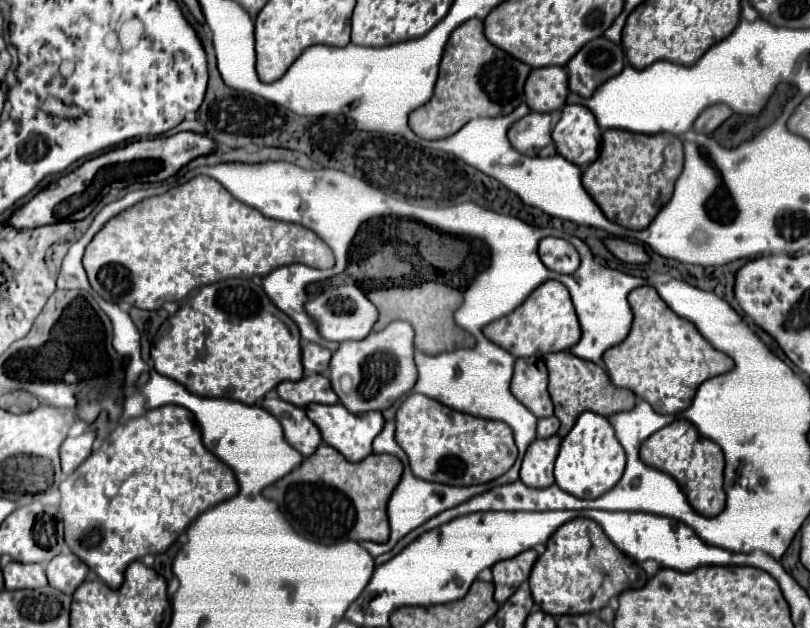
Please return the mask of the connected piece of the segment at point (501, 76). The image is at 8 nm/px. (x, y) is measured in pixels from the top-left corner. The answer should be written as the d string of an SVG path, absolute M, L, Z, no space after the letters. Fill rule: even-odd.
M482 20L464 22L446 44L434 96L410 114L412 132L424 140L440 140L458 132L472 118L510 114L524 102L524 82L530 70L528 64L486 40Z

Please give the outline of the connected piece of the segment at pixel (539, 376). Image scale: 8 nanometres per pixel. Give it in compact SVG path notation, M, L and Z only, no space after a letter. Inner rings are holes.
M518 358L510 390L518 402L522 402L538 420L554 414L552 400L548 396L548 372L542 358Z

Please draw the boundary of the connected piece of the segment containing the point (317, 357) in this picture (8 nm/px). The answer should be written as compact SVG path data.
M304 344L302 346L302 364L306 372L312 374L328 374L332 352L320 344Z

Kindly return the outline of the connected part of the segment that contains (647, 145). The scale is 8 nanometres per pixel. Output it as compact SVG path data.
M606 130L602 134L602 152L596 162L592 162L582 176L582 184L586 192L596 200L608 220L630 228L642 230L646 228L654 216L670 202L674 184L684 168L684 150L682 140L674 134L634 134L626 130Z

